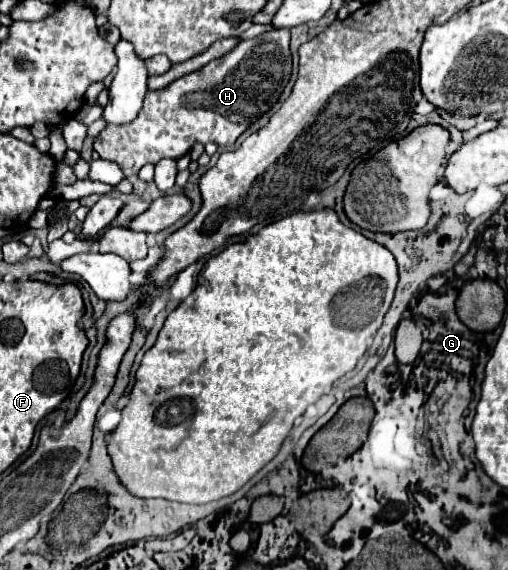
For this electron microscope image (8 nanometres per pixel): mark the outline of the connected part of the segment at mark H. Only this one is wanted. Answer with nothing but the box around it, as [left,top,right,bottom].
[93,28,291,178]

